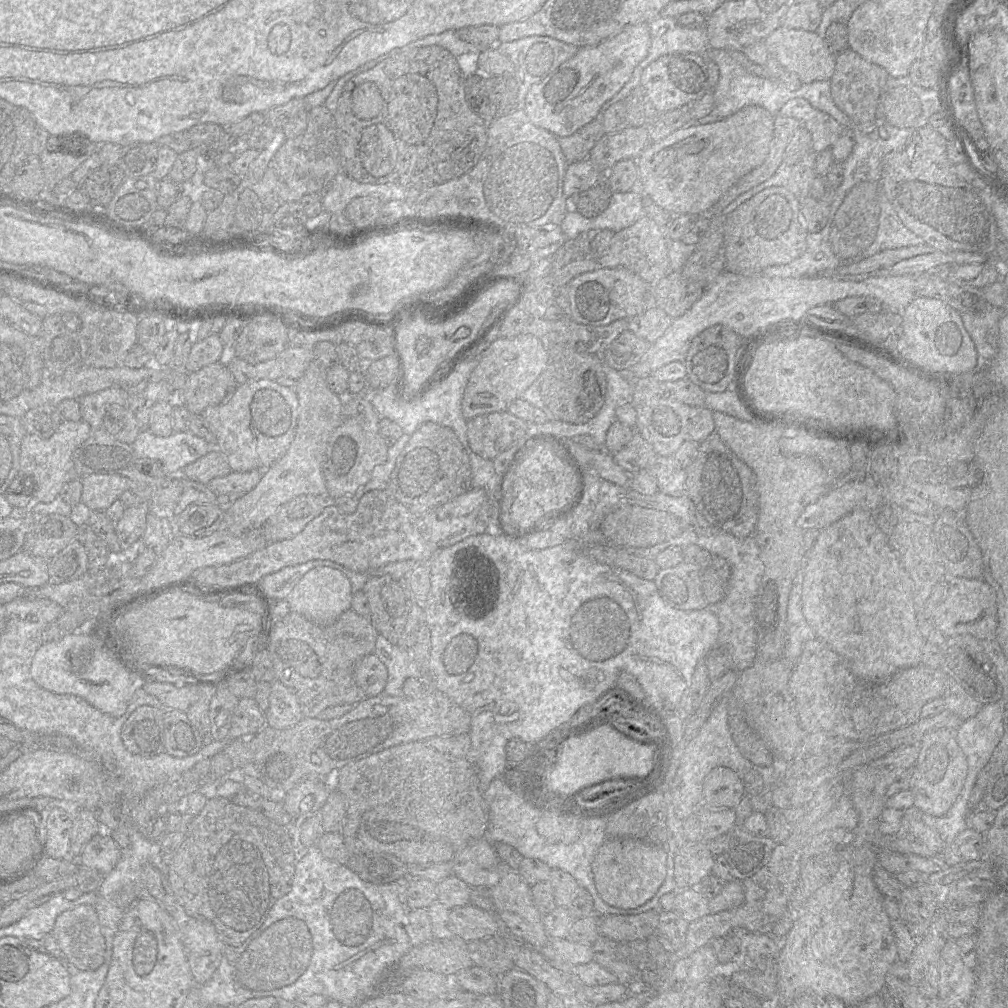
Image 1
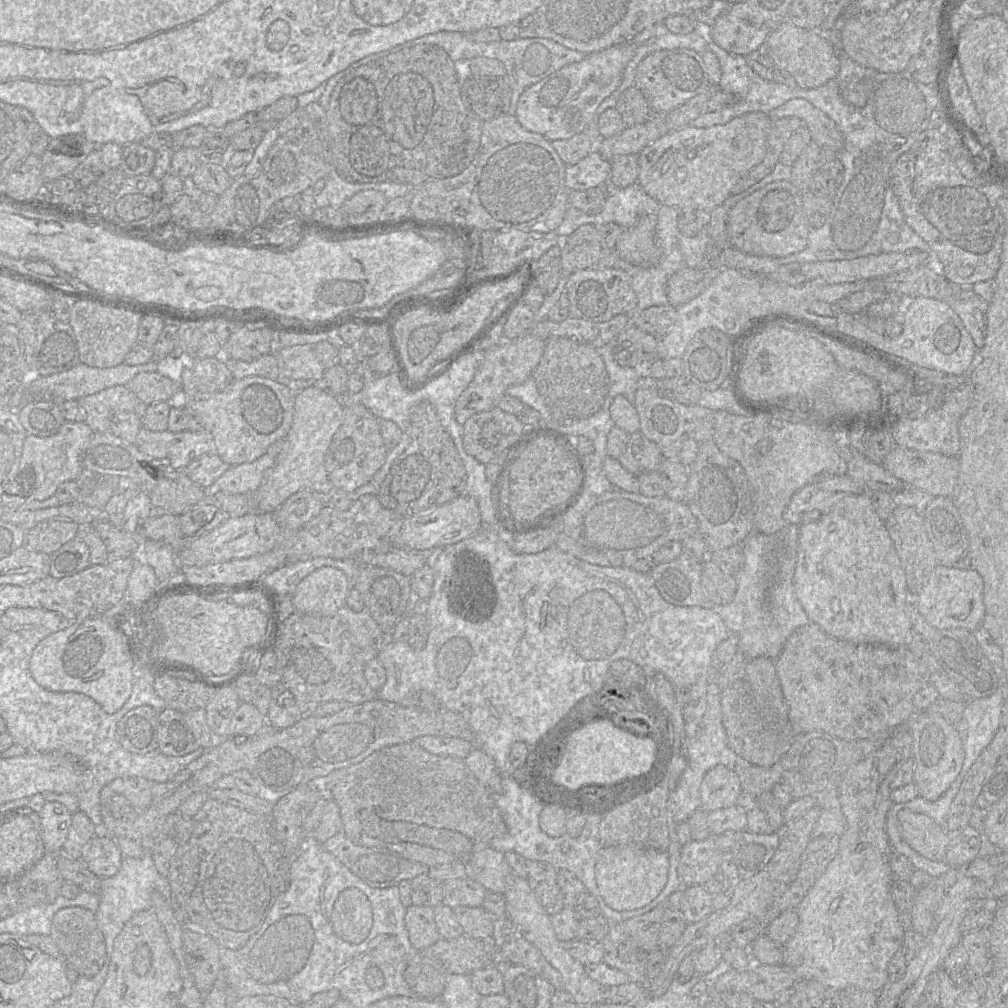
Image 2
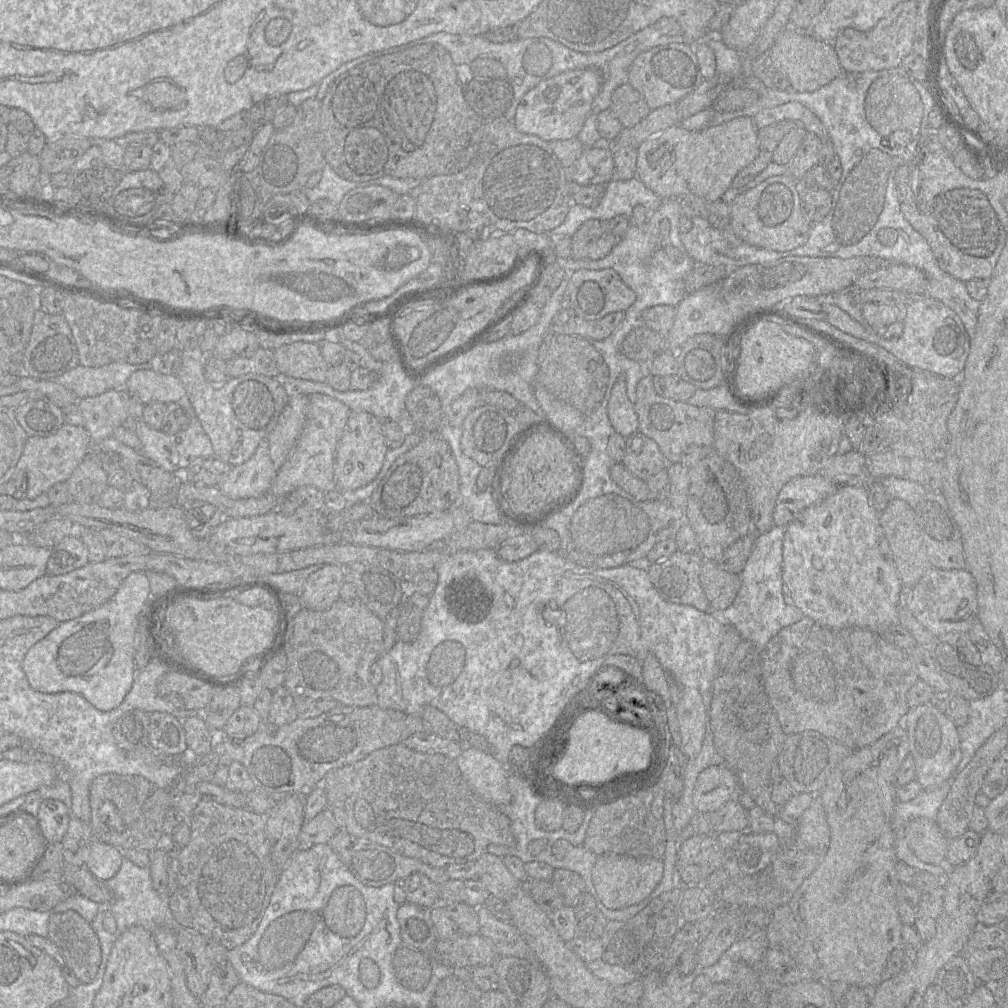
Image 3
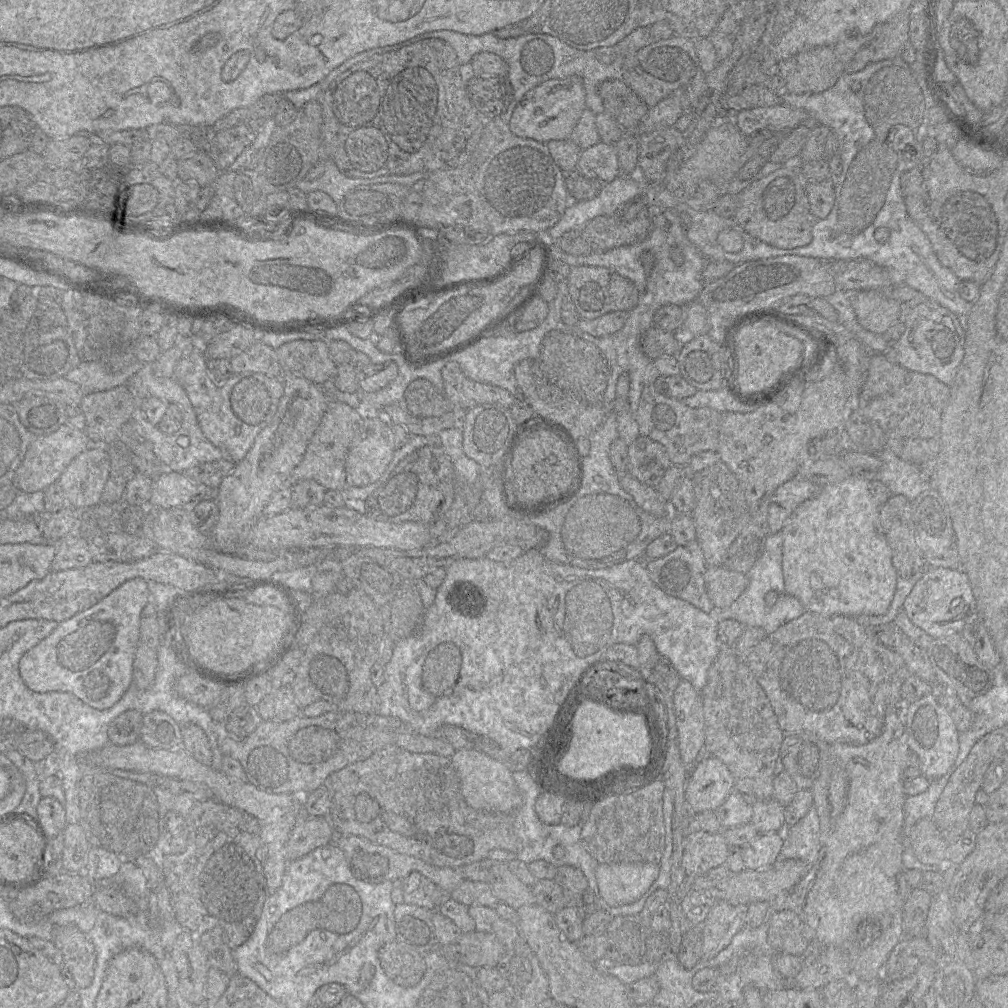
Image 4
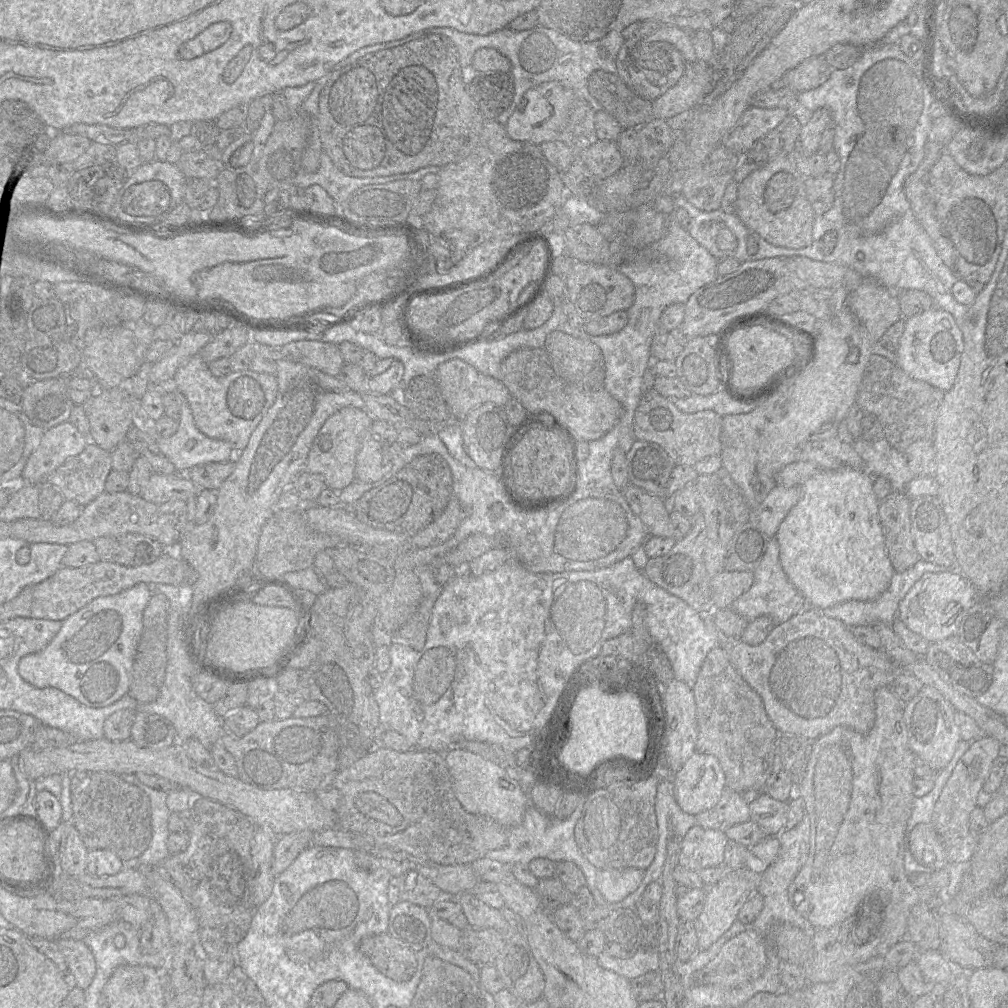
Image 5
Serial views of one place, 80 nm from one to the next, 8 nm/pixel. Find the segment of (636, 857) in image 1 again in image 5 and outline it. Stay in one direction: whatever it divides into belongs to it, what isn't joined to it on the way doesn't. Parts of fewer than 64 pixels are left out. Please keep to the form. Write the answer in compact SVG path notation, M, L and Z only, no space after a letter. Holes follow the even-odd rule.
M638 868L598 870L596 885L608 902L620 902L639 887L644 871Z

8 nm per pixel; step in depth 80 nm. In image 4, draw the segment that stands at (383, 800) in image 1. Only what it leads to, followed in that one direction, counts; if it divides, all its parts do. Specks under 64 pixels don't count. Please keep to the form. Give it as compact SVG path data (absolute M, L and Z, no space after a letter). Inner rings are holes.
M393 744L376 751L367 759L352 763L341 770L332 773L326 779L324 785L331 795L331 808L329 820L337 835L354 835L364 837L374 843L387 846L399 853L413 856L422 861L437 867L460 868L467 864L481 861L488 858L488 853L494 849L507 850L513 853L520 853L523 845L513 830L513 815L500 812L476 810L470 807L465 801L459 776L451 762L451 758L432 753L413 753Z

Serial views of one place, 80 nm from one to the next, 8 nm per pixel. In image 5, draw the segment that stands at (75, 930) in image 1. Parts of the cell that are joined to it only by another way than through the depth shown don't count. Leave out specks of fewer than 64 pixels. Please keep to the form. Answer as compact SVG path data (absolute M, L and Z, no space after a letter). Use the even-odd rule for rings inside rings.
M59 938L56 940L68 971L74 976L76 987L87 989L95 976L96 963L90 948L82 940Z

